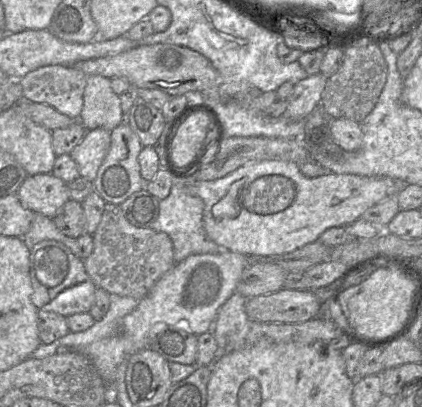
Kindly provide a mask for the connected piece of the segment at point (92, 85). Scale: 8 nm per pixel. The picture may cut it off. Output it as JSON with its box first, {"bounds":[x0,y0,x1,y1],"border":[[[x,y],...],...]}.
{"bounds":[78,75,125,131],"border":[[[88,75],[83,94],[83,107],[78,121],[86,128],[112,131],[125,120],[120,97],[111,88],[110,78]]]}

